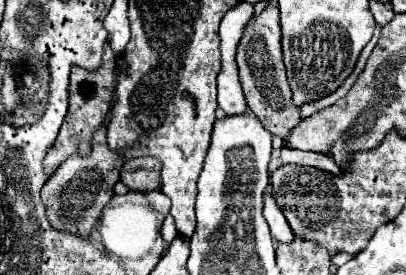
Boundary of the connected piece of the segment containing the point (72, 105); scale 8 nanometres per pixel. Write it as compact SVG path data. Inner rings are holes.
M109 43L103 45L103 61L97 69L89 71L85 67L73 67L71 77L69 77L69 109L65 115L65 121L61 125L61 131L53 143L53 147L47 151L43 159L43 169L47 175L51 175L65 159L71 155L89 155L91 153L91 143L93 143L93 133L103 125L105 115L111 109L111 99L115 91L115 67L117 67L117 57L113 55Z

